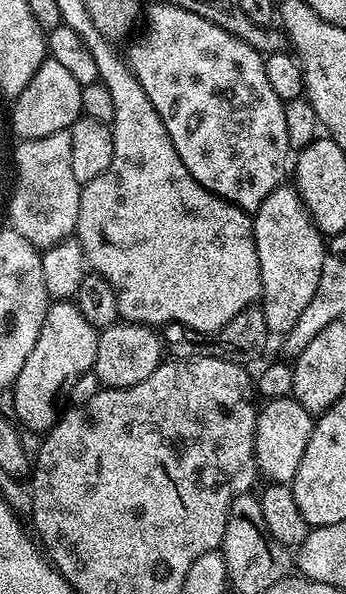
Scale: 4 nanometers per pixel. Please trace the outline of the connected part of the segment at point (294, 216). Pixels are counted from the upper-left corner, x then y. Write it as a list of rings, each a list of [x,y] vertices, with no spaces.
[[[291,185],[278,187],[269,193],[269,197],[265,197],[259,210],[254,212],[253,226],[263,286],[261,306],[265,321],[272,336],[285,337],[293,325],[297,325],[297,317],[301,317],[305,305],[313,301],[313,293],[317,293],[317,281],[321,281],[325,254],[325,236],[315,226],[311,214],[299,199],[298,191]]]

